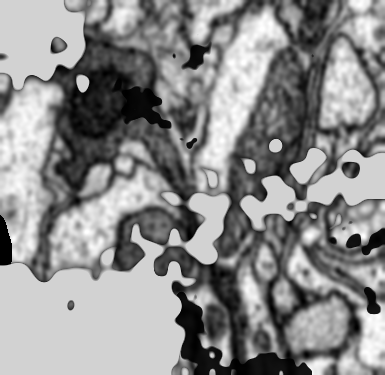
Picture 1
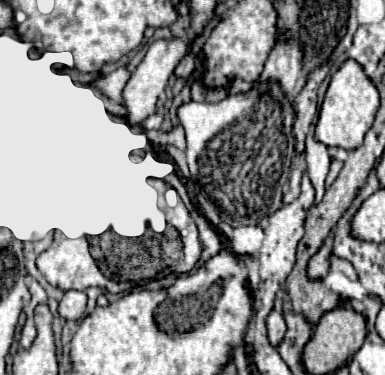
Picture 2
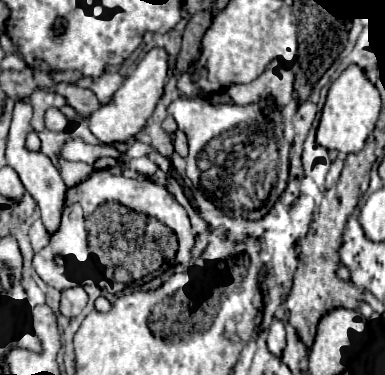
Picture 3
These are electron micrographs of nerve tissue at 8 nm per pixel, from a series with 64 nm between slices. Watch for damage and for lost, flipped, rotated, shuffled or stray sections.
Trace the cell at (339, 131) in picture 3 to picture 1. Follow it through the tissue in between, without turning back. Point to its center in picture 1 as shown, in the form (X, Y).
(348, 97)

